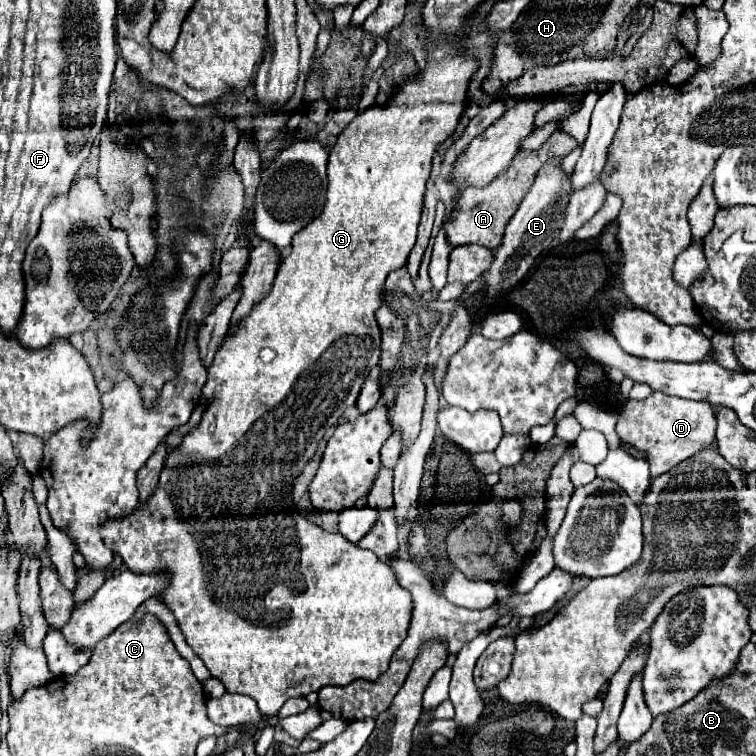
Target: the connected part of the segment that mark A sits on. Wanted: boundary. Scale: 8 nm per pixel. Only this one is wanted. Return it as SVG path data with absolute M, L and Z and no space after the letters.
M557 130L549 136L549 140L539 150L521 150L517 154L517 158L511 162L509 170L505 174L499 174L491 184L487 184L483 188L477 188L477 186L465 188L461 194L461 202L459 202L461 210L457 210L457 218L453 218L453 222L447 222L447 226L445 226L445 230L449 234L449 242L453 242L453 246L481 244L489 250L495 250L501 244L507 222L519 208L523 196L529 192L529 188L531 188L537 172L543 168L543 164L549 158L565 158L577 146L579 146L579 142L573 136L565 134L563 130Z

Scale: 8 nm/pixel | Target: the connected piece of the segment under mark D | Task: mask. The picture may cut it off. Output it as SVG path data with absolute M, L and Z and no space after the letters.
M653 392L645 400L629 400L617 422L619 438L625 444L647 452L653 478L669 472L673 466L695 456L699 450L713 448L717 442L715 428L717 416L709 402L683 400L677 396L667 396L665 392Z

